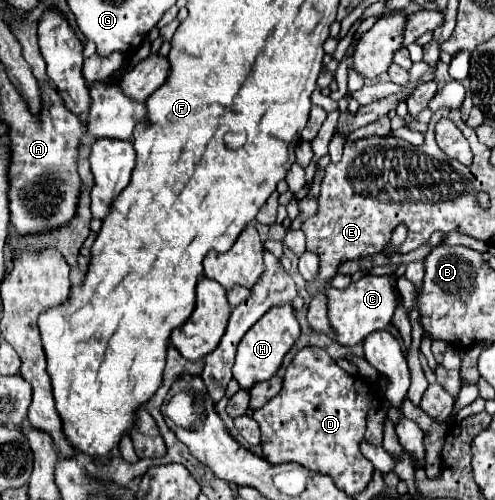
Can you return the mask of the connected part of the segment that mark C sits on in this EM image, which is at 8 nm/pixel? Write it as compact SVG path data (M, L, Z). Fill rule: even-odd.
M400 268L394 276L364 276L358 282L352 282L346 290L336 290L328 286L328 318L332 328L338 334L338 344L342 346L356 346L364 342L364 338L376 330L384 330L394 316L398 306L400 292L396 288L396 280L402 276Z

